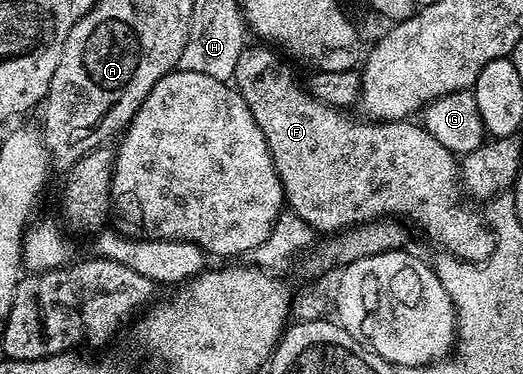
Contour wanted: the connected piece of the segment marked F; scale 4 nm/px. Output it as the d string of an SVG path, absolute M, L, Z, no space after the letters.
M252 45L245 46L242 57L238 57L238 69L234 69L234 73L232 74L234 86L240 92L242 101L246 101L246 105L250 105L250 113L254 113L254 121L258 121L258 129L262 129L262 137L266 137L266 145L268 146L270 157L274 161L274 169L282 181L285 204L287 204L294 214L302 217L302 221L306 221L306 225L313 232L332 231L328 233L339 233L347 228L357 227L360 223L369 223L371 219L399 217L409 224L417 223L424 230L425 237L430 242L437 243L440 246L439 250L441 252L454 255L458 259L463 259L465 263L482 263L496 252L496 232L492 230L486 219L484 223L483 217L471 207L471 205L473 206L471 202L468 202L468 204L460 200L460 195L462 196L462 184L460 182L458 159L450 149L446 149L446 145L442 145L442 141L430 137L427 129L416 121L396 119L392 123L382 123L379 121L369 121L364 117L355 119L352 113L349 113L347 110L331 107L322 101L318 101L302 86L301 80L300 83L296 80L295 73L283 63L285 60L271 46L256 46L260 47L252 47Z

